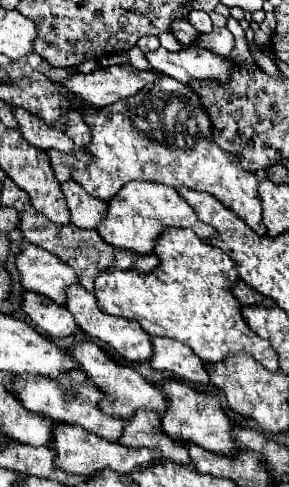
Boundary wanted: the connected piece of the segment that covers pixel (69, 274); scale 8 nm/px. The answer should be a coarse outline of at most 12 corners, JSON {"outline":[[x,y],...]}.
{"outline":[[32,243],[16,267],[26,291],[64,305],[72,267]]}

